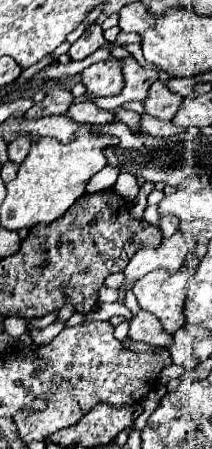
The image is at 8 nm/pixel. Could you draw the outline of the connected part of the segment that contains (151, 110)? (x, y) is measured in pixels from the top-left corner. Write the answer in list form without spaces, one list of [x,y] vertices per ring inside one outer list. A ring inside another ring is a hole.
[[[157,81],[151,85],[151,91],[149,91],[149,97],[143,101],[145,103],[145,109],[149,115],[161,119],[161,121],[171,121],[173,115],[177,113],[177,109],[181,107],[185,99],[181,95],[175,95],[167,89],[165,81]]]

